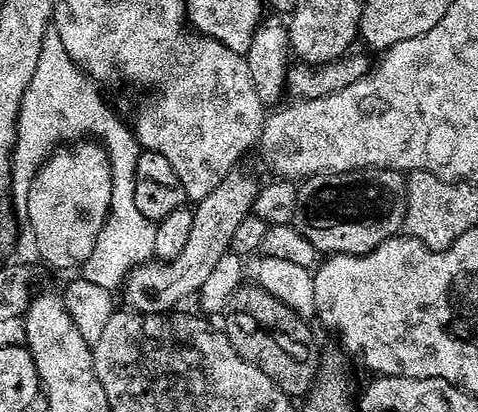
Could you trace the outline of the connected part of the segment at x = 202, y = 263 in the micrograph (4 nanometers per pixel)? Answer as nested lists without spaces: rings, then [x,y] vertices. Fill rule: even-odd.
[[[232,172],[225,176],[225,180],[221,180],[221,184],[213,188],[213,192],[209,192],[209,196],[194,203],[191,210],[193,229],[189,232],[189,240],[172,262],[152,260],[133,268],[121,287],[122,293],[125,292],[124,303],[130,309],[143,314],[165,314],[187,296],[198,295],[209,272],[216,267],[217,260],[231,250],[233,232],[237,232],[237,226],[252,213],[255,198],[259,194],[260,183],[255,183],[247,174],[239,173]]]

